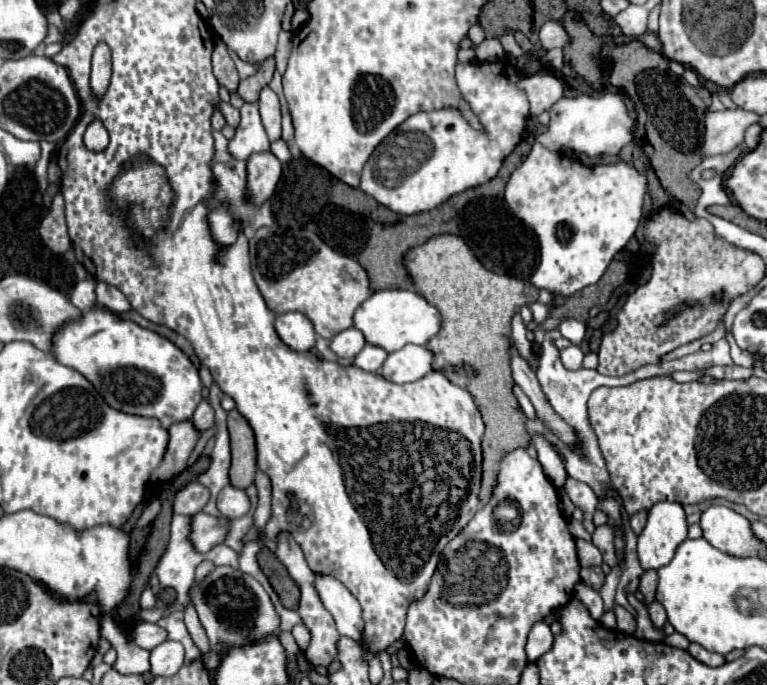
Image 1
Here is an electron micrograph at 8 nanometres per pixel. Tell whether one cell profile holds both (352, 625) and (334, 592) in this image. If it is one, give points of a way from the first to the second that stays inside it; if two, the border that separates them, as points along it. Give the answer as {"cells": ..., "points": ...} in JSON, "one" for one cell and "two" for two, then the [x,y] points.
{"cells":"one","points":[[347,609]]}

